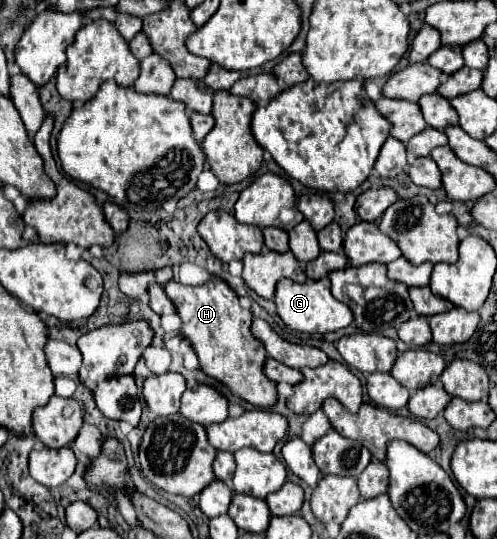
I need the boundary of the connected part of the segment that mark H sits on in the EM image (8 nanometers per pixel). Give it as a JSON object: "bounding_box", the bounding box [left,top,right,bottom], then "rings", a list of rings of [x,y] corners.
{"bounding_box":[166,277,276,407],"rings":[[[212,277],[210,281],[196,287],[168,281],[166,293],[182,319],[180,333],[190,339],[194,351],[198,353],[200,369],[228,385],[232,393],[246,399],[248,403],[258,407],[272,407],[276,403],[276,383],[264,373],[266,349],[262,341],[250,333],[252,313],[240,305],[236,291],[220,277]]]}

